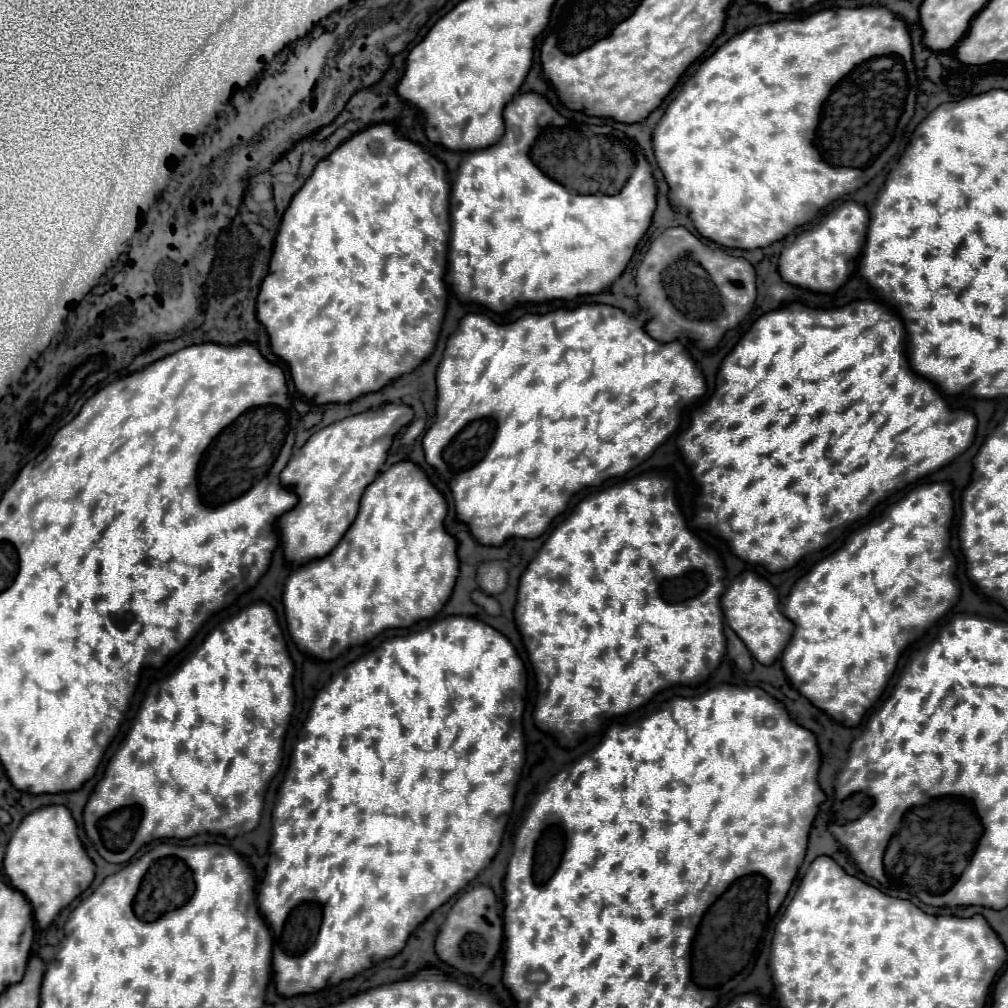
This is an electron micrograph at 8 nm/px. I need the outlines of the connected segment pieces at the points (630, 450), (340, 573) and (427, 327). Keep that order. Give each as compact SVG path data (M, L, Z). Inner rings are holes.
M579 305L577 309L573 311L553 311L553 313L547 313L547 315L523 315L519 321L515 323L495 323L493 319L489 319L487 315L467 315L463 317L459 329L455 331L455 335L447 341L447 347L445 347L445 355L439 363L439 369L437 369L437 403L435 403L435 421L431 423L431 427L425 431L423 435L423 453L425 453L425 461L435 469L437 477L441 481L447 481L449 489L451 489L451 495L453 495L453 501L455 501L455 513L457 513L457 521L463 521L467 527L469 527L469 533L475 537L477 543L481 545L503 545L507 543L509 539L537 539L549 525L551 521L561 515L569 503L569 499L579 493L581 489L587 489L587 487L599 487L603 485L607 479L611 477L621 477L625 475L629 469L633 469L635 465L639 465L641 461L645 461L647 455L651 455L653 449L657 449L679 425L679 411L681 407L685 407L687 403L695 401L697 397L701 397L705 393L705 379L701 375L701 371L697 369L697 365L693 363L693 359L689 357L689 353L685 351L685 347L679 343L679 341L673 341L673 343L657 343L655 339L651 339L645 329L643 329L643 321L635 319L635 317L629 317L627 313L623 313L621 309L615 309L615 307L609 307L609 305Z
M411 461L391 465L363 493L359 515L343 535L333 553L297 567L283 591L287 629L295 645L321 661L331 661L343 651L365 645L381 631L411 627L425 617L433 617L447 603L459 575L457 543L445 531L443 519L447 503L429 483L427 475Z
M387 123L373 125L357 133L343 145L339 145L327 159L319 161L313 175L295 193L281 219L281 227L273 245L269 273L265 275L257 295L257 319L267 329L271 351L289 365L295 389L303 399L309 399L315 405L351 403L361 395L381 391L389 381L405 373L411 373L415 367L423 363L423 359L427 359L433 353L439 335L439 325L443 323L447 305L445 301L447 289L443 281L445 277L443 261L447 261L447 243L449 243L447 239L449 239L449 185L445 181L445 167L439 161L435 163L435 159L429 153L425 153L419 145L399 137L391 125Z

